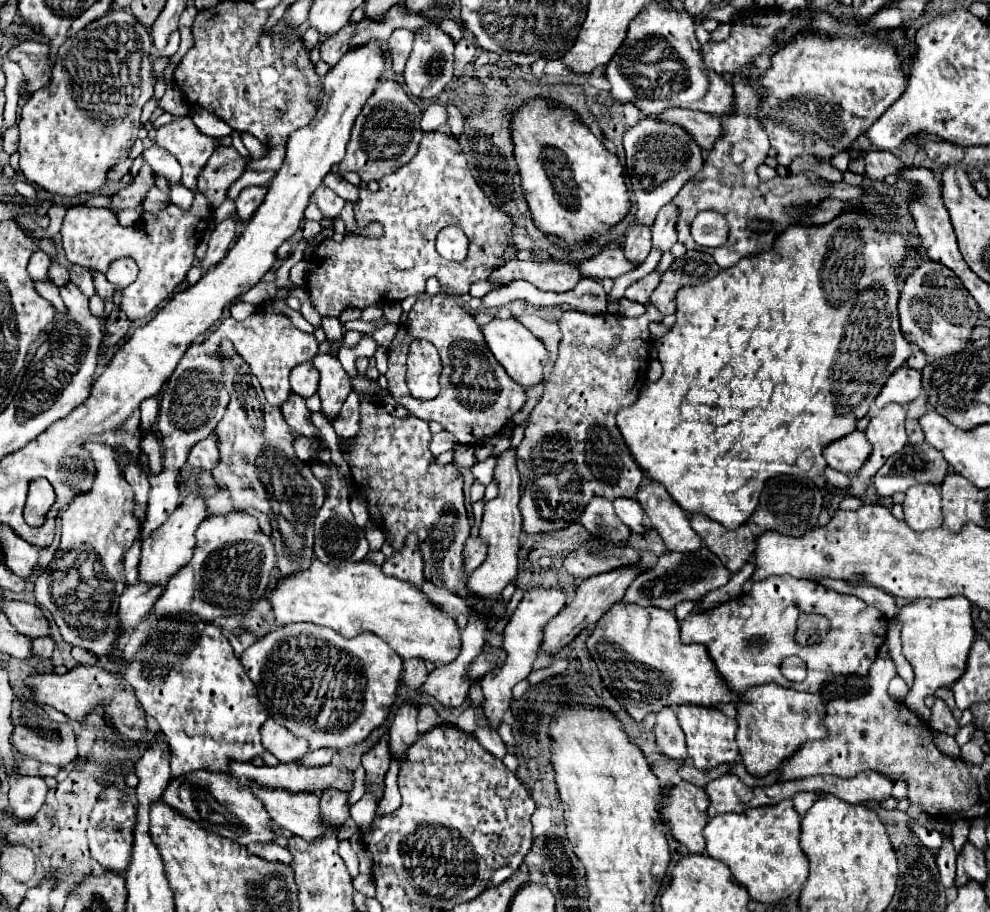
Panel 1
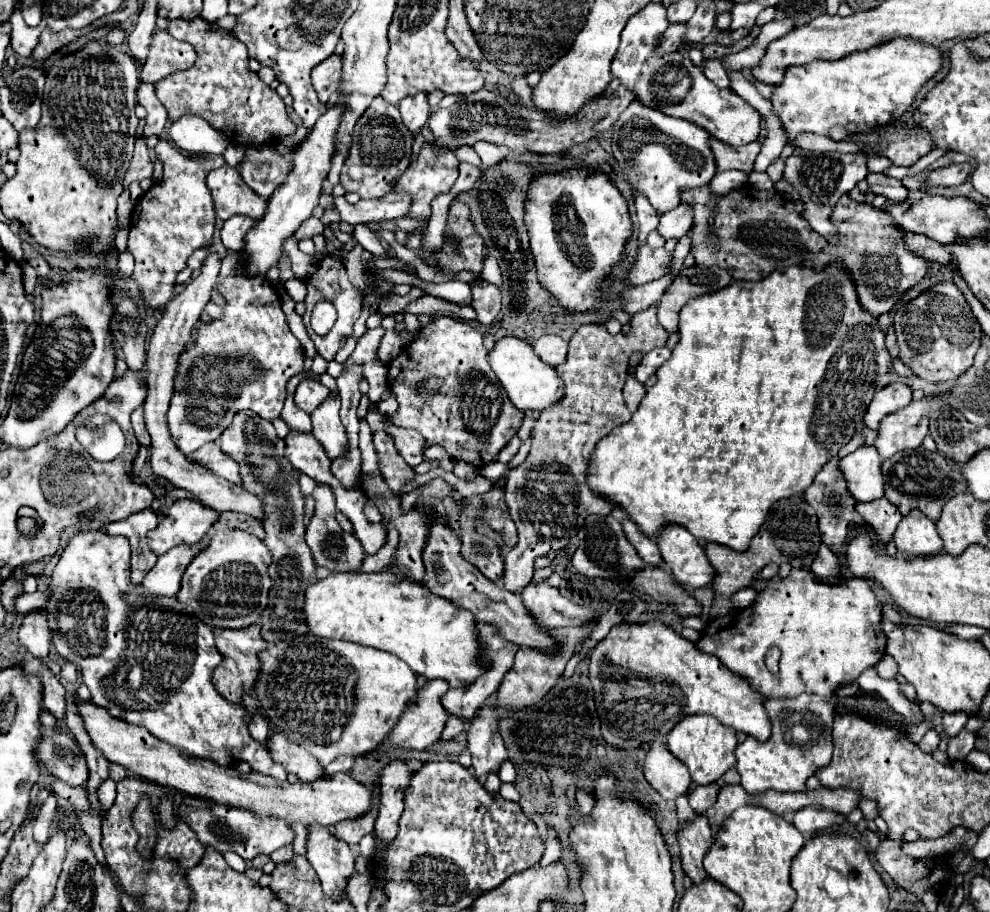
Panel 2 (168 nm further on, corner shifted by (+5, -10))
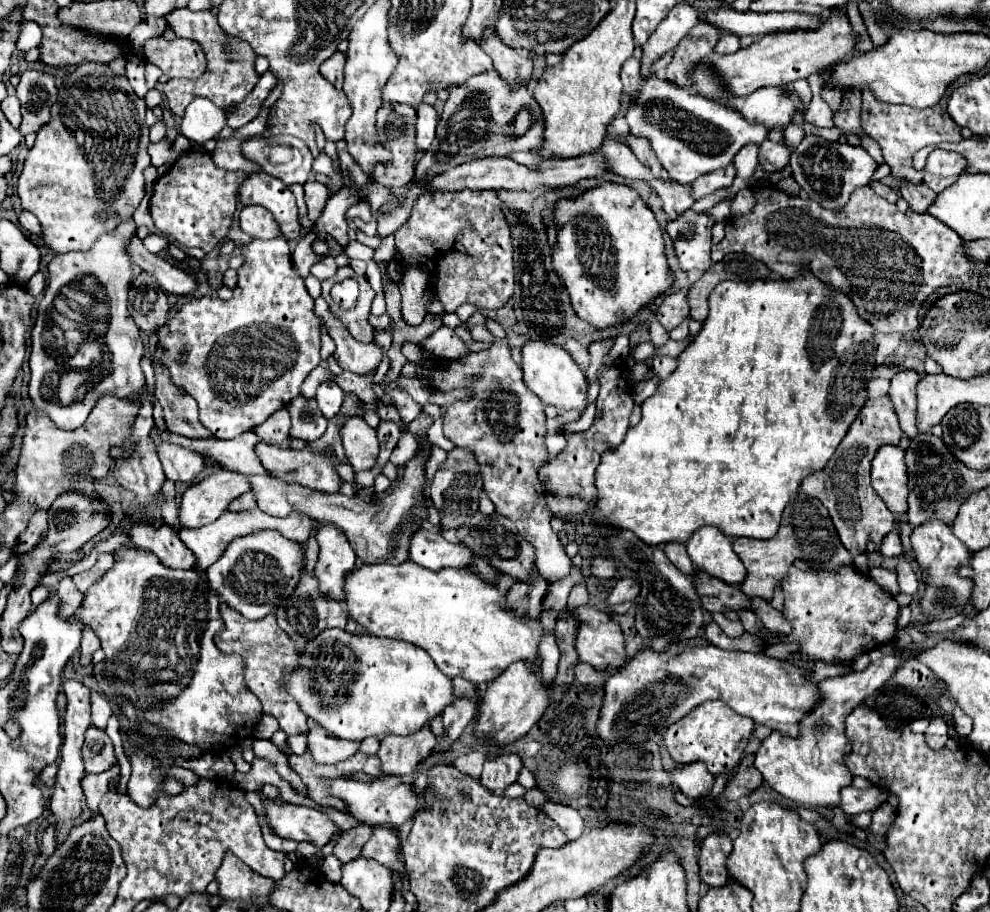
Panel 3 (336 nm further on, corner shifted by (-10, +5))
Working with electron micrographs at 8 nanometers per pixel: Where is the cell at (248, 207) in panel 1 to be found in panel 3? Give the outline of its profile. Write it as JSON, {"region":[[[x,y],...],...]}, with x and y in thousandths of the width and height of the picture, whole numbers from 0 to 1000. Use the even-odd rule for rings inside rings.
{"region":[[[245,227],[241,236],[243,251],[252,255],[258,262],[278,262],[284,260],[282,247],[278,247],[278,238],[272,234],[272,229],[266,227]]]}

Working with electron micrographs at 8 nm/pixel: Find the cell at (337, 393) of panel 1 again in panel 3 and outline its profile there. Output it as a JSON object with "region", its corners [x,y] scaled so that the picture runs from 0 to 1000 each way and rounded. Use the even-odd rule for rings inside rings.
{"region":[[[355,457],[346,464],[344,481],[348,499],[359,516],[377,514],[383,499],[383,484],[379,470],[375,470],[367,457]]]}

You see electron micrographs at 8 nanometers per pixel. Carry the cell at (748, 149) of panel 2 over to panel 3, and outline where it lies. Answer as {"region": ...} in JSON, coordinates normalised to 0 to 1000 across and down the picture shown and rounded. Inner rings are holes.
{"region":[[[771,155],[767,161],[767,179],[775,190],[791,188],[797,181],[797,161],[793,157],[781,157],[781,155]]]}

